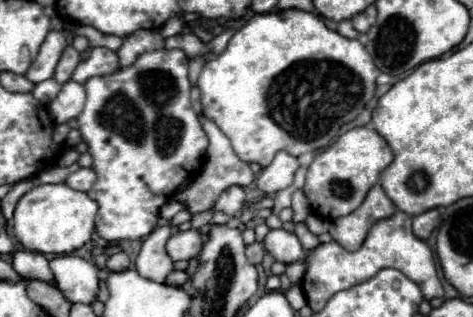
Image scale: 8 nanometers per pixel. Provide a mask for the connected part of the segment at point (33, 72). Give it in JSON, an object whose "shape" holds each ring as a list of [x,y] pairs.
{"shape":[[[50,32],[34,60],[34,64],[28,68],[26,72],[26,78],[34,84],[42,82],[42,80],[48,80],[54,76],[54,70],[56,70],[56,64],[60,60],[60,54],[62,50],[66,48],[66,38],[62,32]]]}

